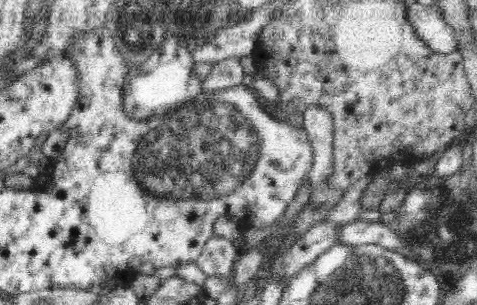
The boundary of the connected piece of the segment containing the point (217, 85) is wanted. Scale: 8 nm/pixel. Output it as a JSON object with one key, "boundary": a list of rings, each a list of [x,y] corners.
{"boundary":[[[240,57],[226,58],[214,64],[210,74],[201,82],[203,92],[214,92],[230,86],[242,85],[244,70],[239,62]]]}

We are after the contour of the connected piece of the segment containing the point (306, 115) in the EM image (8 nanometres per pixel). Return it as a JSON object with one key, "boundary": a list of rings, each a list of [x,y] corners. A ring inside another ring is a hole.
{"boundary":[[[310,106],[303,112],[303,129],[313,148],[313,165],[308,174],[312,189],[323,183],[333,169],[333,117],[319,106]]]}

